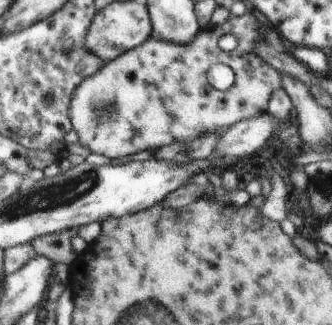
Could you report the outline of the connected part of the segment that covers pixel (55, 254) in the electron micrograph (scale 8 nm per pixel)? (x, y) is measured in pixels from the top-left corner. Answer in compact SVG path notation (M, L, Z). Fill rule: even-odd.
M71 228L59 233L39 236L29 243L36 256L45 256L53 264L62 263L69 266L77 256L69 245L70 239L77 236L76 232L77 228Z

